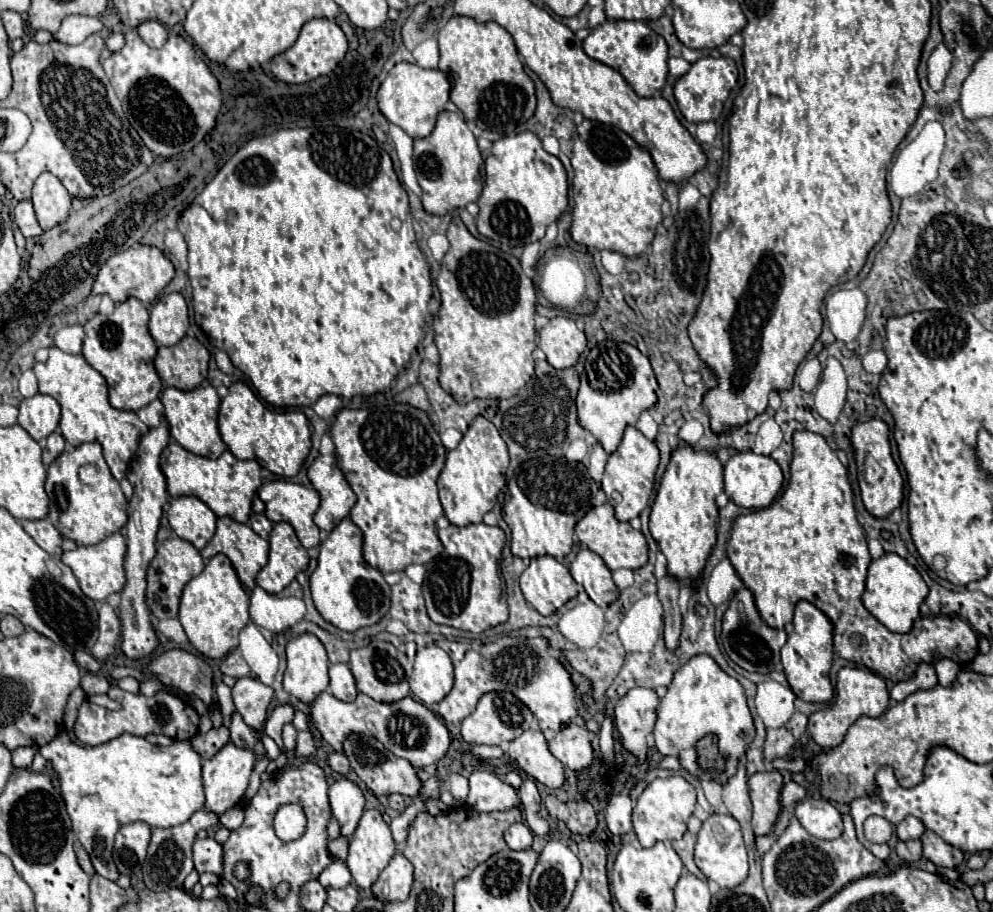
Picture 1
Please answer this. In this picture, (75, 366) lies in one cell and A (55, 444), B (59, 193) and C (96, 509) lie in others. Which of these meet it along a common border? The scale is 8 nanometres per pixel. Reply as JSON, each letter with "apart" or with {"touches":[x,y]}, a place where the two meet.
{"A":{"touches":[63,436]},"B":"apart","C":{"touches":[102,456]}}

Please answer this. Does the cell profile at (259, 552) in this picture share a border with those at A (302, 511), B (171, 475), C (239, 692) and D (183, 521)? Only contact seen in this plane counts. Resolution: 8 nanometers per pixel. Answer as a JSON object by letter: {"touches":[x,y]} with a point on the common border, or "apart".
{"A":"apart","B":{"touches":[232,519]},"C":"apart","D":{"touches":[213,536]}}

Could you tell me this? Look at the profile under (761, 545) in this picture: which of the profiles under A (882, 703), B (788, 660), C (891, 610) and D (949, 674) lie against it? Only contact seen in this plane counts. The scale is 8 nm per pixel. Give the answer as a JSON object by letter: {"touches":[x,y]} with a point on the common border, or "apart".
{"A":{"touches":[873,672]},"B":{"touches":[818,610]},"C":{"touches":[874,615]},"D":{"touches":[951,659]}}

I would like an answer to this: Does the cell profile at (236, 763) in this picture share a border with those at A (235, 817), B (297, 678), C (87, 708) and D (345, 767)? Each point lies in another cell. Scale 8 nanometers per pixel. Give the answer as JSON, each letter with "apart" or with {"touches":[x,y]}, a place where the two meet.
{"A":{"touches":[228,809]},"B":"apart","C":"apart","D":"apart"}

